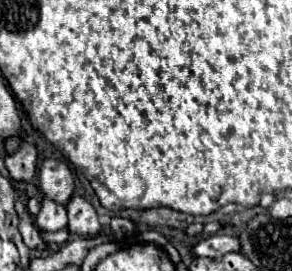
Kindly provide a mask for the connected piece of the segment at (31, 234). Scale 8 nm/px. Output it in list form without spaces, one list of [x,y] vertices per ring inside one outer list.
[[[22,201],[16,203],[16,211],[20,215],[20,233],[22,233],[22,239],[24,239],[26,247],[44,251],[46,249],[46,241],[42,241],[40,231],[34,227],[34,223],[32,223],[32,219],[30,219],[30,215],[28,215],[28,211],[26,211]]]

